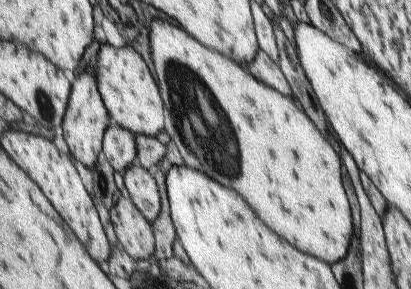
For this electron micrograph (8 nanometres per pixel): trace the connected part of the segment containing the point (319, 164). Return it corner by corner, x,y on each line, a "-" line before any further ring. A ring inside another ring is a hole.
156,19
149,28
151,57
166,107
165,131
180,151
184,165
212,174
212,178
216,178
222,186
240,190
240,194
248,198
252,210
256,210
256,214
260,214
260,218
264,218
264,222
268,222
276,234
284,234
292,246
300,246
300,250
316,254
317,259
329,265
342,261
350,252
355,227
350,218
348,196
342,186
340,158
330,142
304,114
304,110
298,108
298,104
288,95
260,82
255,75
243,69
243,64
204,46
182,27
-
198,108
209,125
215,127
212,132
219,143
214,140
213,134
209,134
204,123
194,128
200,136
202,147
208,148
214,157
208,154
208,162
214,164
215,160
218,166
215,170
210,170
210,164
204,166
205,152
197,143
192,130
192,122
198,122
200,118
-
232,128
236,132
242,154
240,176
237,176
238,146
-
224,175
236,178
228,182

